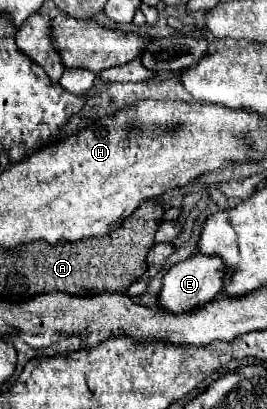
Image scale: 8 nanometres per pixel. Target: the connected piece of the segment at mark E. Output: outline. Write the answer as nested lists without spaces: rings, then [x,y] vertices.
[[[198,253],[182,263],[176,263],[164,275],[164,285],[160,291],[158,305],[164,305],[168,311],[182,313],[182,311],[190,311],[196,305],[210,303],[212,299],[218,297],[220,291],[224,291],[224,277],[226,277],[226,267],[218,255],[200,255]]]

